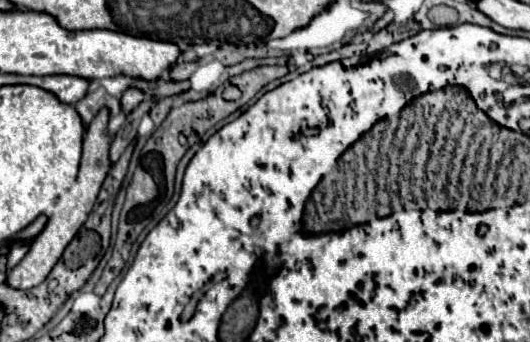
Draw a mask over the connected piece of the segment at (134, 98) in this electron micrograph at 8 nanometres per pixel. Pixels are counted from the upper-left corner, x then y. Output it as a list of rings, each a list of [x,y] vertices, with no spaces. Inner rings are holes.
[[[127,89],[125,93],[123,93],[123,97],[121,97],[121,109],[123,109],[123,113],[131,113],[141,101],[143,101],[143,93],[141,91],[137,91],[137,89]]]

